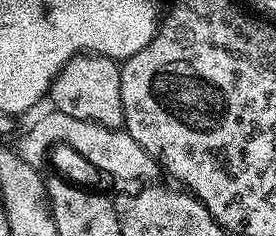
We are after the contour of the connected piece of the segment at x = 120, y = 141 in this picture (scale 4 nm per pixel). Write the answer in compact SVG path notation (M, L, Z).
M48 111L44 117L39 117L31 125L31 130L17 142L19 154L27 163L36 167L42 166L47 152L54 145L68 145L75 153L80 153L89 164L119 181L139 181L135 183L151 183L161 173L161 166L137 139L133 139L123 129L110 129L101 123L93 123L85 119L73 119L73 115L65 115Z

